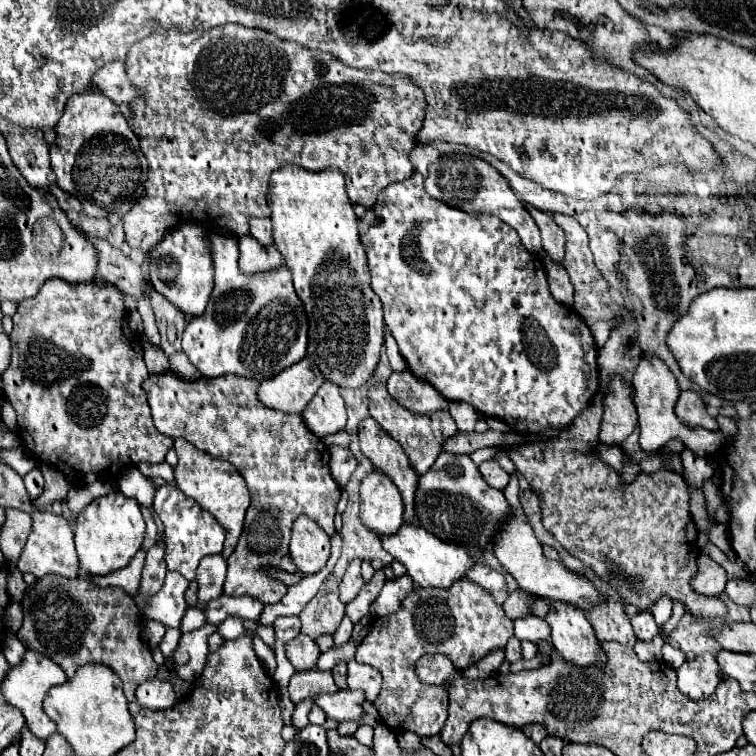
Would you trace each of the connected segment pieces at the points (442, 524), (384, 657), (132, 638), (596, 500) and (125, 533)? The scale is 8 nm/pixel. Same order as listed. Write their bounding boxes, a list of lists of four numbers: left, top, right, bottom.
[[416,455,510,551],[356,579,510,737],[18,575,158,701],[508,393,728,621],[74,491,144,575]]

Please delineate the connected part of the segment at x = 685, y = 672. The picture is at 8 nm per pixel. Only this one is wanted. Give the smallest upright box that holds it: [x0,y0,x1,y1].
[678,653,722,701]

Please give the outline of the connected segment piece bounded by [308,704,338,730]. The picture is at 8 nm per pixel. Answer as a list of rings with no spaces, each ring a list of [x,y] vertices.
[[[316,704],[312,707],[308,718],[311,724],[321,724],[323,727],[326,727],[326,730],[336,729],[338,727],[338,723],[332,723],[330,719],[326,718],[324,711]]]

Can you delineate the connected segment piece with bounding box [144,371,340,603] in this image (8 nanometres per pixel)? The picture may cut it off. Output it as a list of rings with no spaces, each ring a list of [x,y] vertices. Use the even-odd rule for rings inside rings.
[[[172,371],[162,375],[150,375],[144,381],[144,391],[148,395],[148,405],[152,411],[154,425],[160,433],[176,439],[184,437],[188,439],[198,451],[204,451],[212,455],[214,459],[226,459],[236,467],[236,471],[244,477],[248,489],[250,489],[250,507],[246,511],[244,521],[244,533],[234,549],[234,553],[228,557],[228,573],[224,581],[224,595],[232,597],[254,597],[262,603],[278,603],[286,591],[288,585],[280,579],[272,577],[268,573],[270,567],[282,569],[288,573],[296,573],[296,565],[290,559],[288,553],[288,541],[290,541],[290,529],[292,523],[304,513],[312,521],[316,521],[324,533],[334,535],[334,513],[340,499],[340,487],[330,477],[328,469],[328,447],[318,439],[302,421],[300,415],[284,415],[280,411],[266,409],[256,399],[258,381],[244,379],[236,375],[222,375],[216,379],[202,377],[200,381],[182,381]]]

